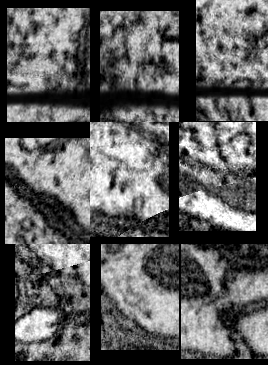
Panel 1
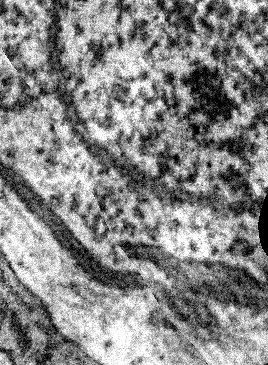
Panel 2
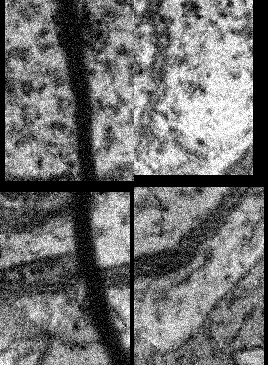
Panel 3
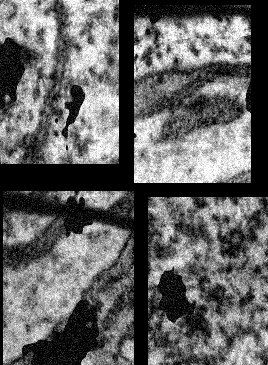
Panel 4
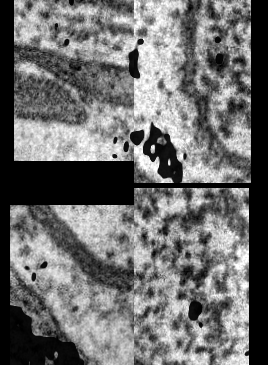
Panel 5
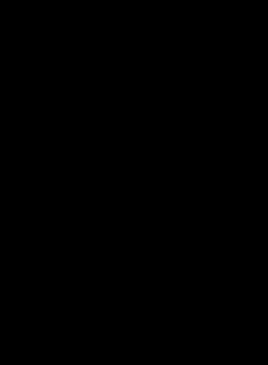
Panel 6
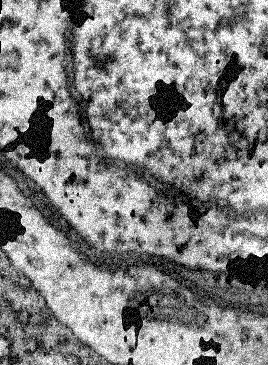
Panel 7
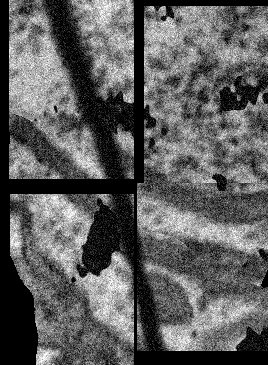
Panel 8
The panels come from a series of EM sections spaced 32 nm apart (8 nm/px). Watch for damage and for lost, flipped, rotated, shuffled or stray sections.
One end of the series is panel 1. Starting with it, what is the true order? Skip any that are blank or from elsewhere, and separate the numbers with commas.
1, 8, 3, 5, 7, 4, 2

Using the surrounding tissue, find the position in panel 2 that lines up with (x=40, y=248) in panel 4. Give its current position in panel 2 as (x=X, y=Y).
(x=96, y=270)

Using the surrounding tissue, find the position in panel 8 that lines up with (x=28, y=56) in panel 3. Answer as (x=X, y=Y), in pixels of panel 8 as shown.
(x=258, y=51)

